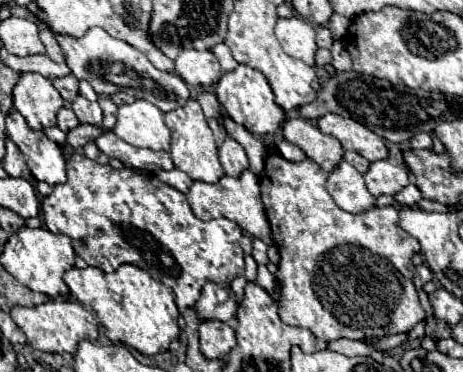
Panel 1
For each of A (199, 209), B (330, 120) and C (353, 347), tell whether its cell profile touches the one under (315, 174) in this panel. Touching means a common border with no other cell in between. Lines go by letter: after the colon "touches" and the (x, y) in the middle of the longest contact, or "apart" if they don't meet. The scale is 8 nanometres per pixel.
A: touches (265, 211)
B: apart
C: touches (347, 338)

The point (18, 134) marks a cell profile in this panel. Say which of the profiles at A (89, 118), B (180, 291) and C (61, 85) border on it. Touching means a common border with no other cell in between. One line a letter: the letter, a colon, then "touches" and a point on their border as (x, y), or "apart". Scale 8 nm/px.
A: apart
B: touches (65, 173)
C: apart

